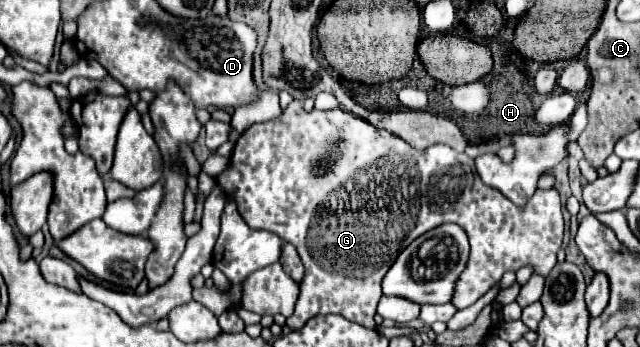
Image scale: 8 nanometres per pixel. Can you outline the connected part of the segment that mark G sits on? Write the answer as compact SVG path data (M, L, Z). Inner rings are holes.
M293 100L293 102L283 110L283 114L277 116L275 120L267 120L267 122L261 122L261 124L251 124L251 126L237 138L235 148L233 148L233 154L231 154L231 164L229 164L229 168L227 168L223 174L217 176L217 180L223 182L225 192L231 192L231 194L237 198L239 214L243 216L243 220L245 220L253 230L269 230L269 232L273 232L273 234L285 238L285 242L291 242L291 244L297 248L297 252L299 252L299 256L301 256L301 260L303 260L305 278L303 278L303 282L301 282L301 294L299 294L297 282L293 282L287 274L283 274L283 268L281 268L279 264L271 264L271 266L265 266L265 268L261 268L261 270L249 274L249 278L245 278L243 284L241 284L241 308L245 308L245 310L249 310L249 312L255 310L255 314L261 314L261 316L265 316L265 314L269 314L269 316L283 314L285 318L289 318L289 316L293 314L293 316L287 320L287 326L289 326L291 330L297 330L297 328L305 326L305 322L307 322L309 318L317 316L317 314L341 314L343 318L347 318L347 320L351 320L351 322L357 322L357 324L361 324L361 326L365 326L365 328L375 328L373 316L375 316L375 306L377 306L377 302L379 302L379 298L381 298L381 280L383 280L383 276L387 274L387 270L391 268L391 264L395 262L395 258L399 256L401 250L405 250L415 238L419 238L419 236L425 234L427 230L433 230L433 228L437 228L437 226L441 226L441 224L445 224L445 222L459 224L459 226L467 232L470 243L470 253L465 272L461 274L461 278L459 278L459 282L457 282L457 290L455 290L455 294L453 294L453 304L455 304L459 310L471 306L473 302L477 302L495 282L501 280L501 276L505 274L505 270L513 270L513 272L515 272L515 270L519 270L523 264L533 264L537 274L547 276L549 270L551 270L551 268L555 266L555 262L557 262L557 250L561 248L561 242L563 242L561 200L559 200L559 192L557 192L555 188L551 188L551 190L537 190L535 196L529 200L529 206L525 206L525 210L517 210L517 208L509 202L509 198L505 198L499 190L495 190L495 188L491 188L491 186L485 186L485 184L481 182L481 178L479 178L479 174L477 174L477 170L475 170L475 162L473 162L473 158L469 158L467 154L459 154L459 152L455 152L453 148L449 148L449 146L445 146L445 144L435 144L435 146L429 146L429 148L425 148L425 150L415 150L415 148L409 146L403 138L399 138L399 136L395 136L395 134L391 134L391 132L387 132L387 130L383 130L383 128L375 128L373 124L369 124L369 122L363 120L363 118L357 118L357 116L351 114L351 112L345 112L345 110L339 110L339 108L335 108L335 110L315 110L315 108L313 108L311 112L305 112L303 106L301 106L301 102L297 102L297 100ZM419 194L439 194L439 198L437 198L435 204L423 206L423 204L419 202ZM321 232L323 232L323 240L325 240L323 246L319 246L319 244L315 242L315 236L319 236Z

